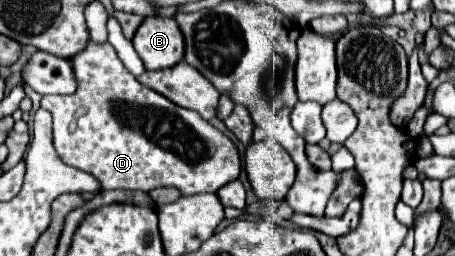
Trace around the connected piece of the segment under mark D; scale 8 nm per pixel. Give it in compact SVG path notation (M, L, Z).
M89 40L87 46L75 54L71 58L71 66L73 66L73 72L75 72L75 80L77 80L77 90L73 94L67 94L67 96L53 96L53 94L45 94L41 96L41 108L49 110L51 116L53 116L53 142L55 142L55 150L57 150L57 156L67 164L67 166L73 166L77 170L83 170L91 176L95 176L101 184L103 190L141 190L141 192L151 192L155 188L177 188L181 194L189 196L189 194L203 194L203 192L211 192L215 194L221 186L225 186L227 182L235 180L241 172L241 158L239 158L239 152L235 148L235 144L223 134L219 132L217 128L213 128L207 120L203 120L197 112L193 110L185 110L177 104L173 104L171 100L167 100L165 96L157 94L155 90L143 86L141 82L137 82L137 78L133 78L125 66L121 64L121 60L117 58L117 52L115 48L109 44L109 42L93 42Z

